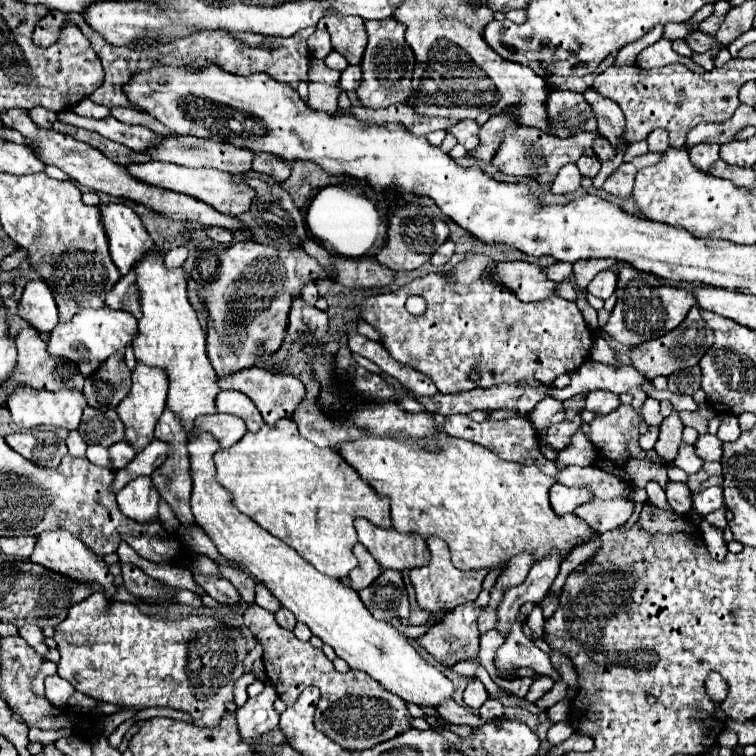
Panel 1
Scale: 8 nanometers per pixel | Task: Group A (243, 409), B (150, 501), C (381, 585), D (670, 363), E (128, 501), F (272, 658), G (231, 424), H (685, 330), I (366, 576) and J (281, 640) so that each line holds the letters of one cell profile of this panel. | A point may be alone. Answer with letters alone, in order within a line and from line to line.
A
B E
C
D H
F J
G
I

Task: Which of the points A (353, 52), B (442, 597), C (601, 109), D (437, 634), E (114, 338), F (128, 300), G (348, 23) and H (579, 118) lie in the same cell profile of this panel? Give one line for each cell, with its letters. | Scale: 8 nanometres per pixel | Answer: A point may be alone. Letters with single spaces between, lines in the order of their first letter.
A G
B
C
D
E
F
H

